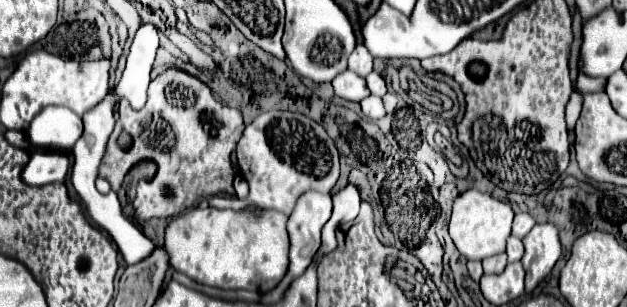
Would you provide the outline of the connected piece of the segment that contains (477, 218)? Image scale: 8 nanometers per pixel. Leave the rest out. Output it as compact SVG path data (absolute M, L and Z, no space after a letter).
M468 189L466 193L458 195L454 199L452 207L452 219L450 219L450 237L458 251L470 259L470 257L492 257L506 249L506 239L512 229L514 211L508 203L498 201L488 193L482 193L478 189Z

